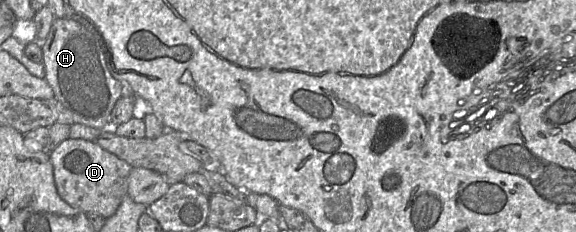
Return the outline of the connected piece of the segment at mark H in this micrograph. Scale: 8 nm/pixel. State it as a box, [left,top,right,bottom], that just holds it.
[41,18,123,129]

